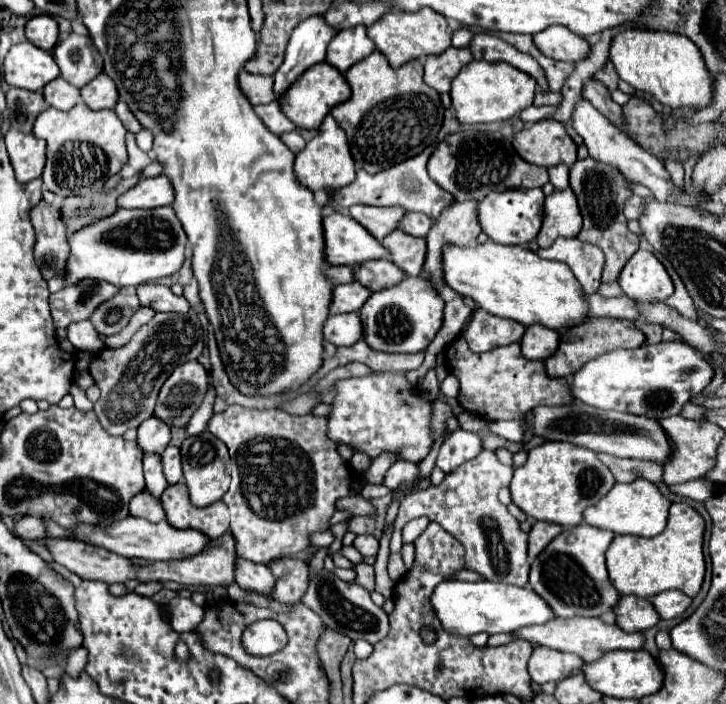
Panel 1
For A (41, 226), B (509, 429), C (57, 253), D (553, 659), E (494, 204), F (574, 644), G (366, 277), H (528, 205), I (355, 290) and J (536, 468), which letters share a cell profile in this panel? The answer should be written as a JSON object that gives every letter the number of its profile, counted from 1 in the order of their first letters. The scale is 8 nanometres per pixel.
{"A":1,"B":2,"C":1,"D":3,"E":4,"F":5,"G":6,"H":4,"I":7,"J":8}

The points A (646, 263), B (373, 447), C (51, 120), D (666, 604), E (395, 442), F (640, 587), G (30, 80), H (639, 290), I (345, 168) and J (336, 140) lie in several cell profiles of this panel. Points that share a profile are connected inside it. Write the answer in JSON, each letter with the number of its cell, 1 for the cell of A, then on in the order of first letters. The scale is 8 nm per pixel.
{"A":1,"B":2,"C":3,"D":4,"E":2,"F":5,"G":6,"H":1,"I":7,"J":7}

